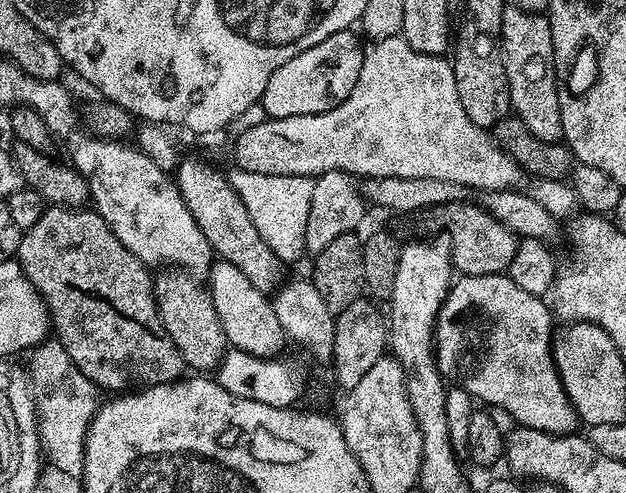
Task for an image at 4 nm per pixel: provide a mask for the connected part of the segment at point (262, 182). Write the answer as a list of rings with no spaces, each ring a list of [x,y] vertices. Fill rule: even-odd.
[[[241,169],[235,170],[235,175],[229,176],[230,186],[240,197],[240,201],[244,205],[244,209],[248,209],[248,217],[252,219],[252,225],[256,225],[256,233],[262,238],[265,243],[272,249],[272,253],[283,264],[289,265],[294,263],[301,256],[303,257],[306,250],[306,242],[304,241],[304,225],[308,225],[308,209],[312,205],[312,189],[314,188],[314,179],[309,175],[265,175],[264,173],[256,173],[255,171],[244,171]]]

